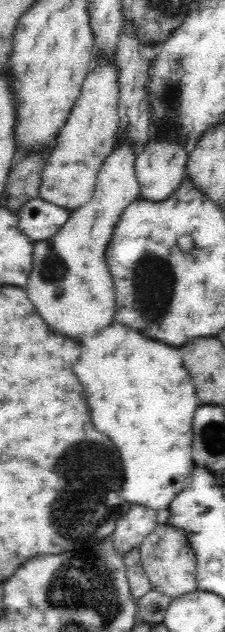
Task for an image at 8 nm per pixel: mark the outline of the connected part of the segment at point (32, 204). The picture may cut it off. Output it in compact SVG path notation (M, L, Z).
M38 197L26 202L18 213L20 229L36 242L54 236L68 222L71 211Z

